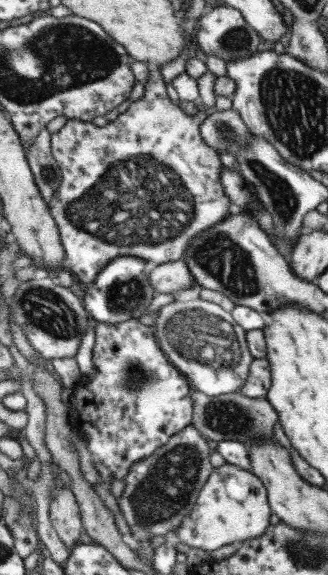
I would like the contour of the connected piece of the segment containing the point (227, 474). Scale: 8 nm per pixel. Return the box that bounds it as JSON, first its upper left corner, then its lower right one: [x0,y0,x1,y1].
[177,464,270,552]

